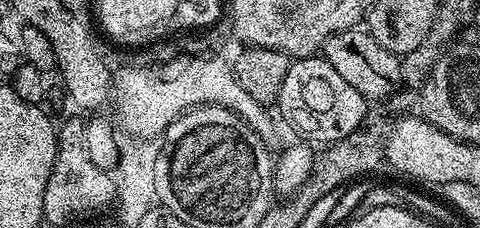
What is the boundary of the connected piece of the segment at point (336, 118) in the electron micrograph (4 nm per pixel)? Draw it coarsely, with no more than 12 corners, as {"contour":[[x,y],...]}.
{"contour":[[325,58],[289,62],[278,108],[305,140],[361,130],[369,104]]}

